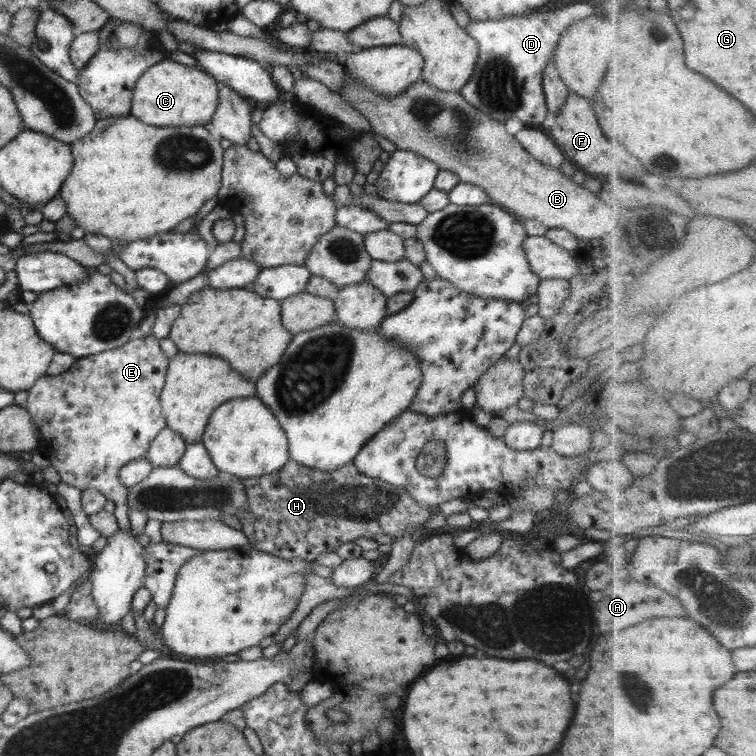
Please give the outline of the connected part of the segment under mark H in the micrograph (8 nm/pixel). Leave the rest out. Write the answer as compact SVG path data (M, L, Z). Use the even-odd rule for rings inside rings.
M290 460L274 474L250 478L250 482L242 478L242 484L250 496L250 514L240 520L242 532L250 538L252 546L278 558L300 558L314 563L319 554L336 552L341 544L354 542L360 536L370 539L376 534L392 536L390 557L385 569L376 574L376 583L386 583L396 570L406 566L416 546L412 528L425 526L430 518L430 509L416 503L406 489L362 474L353 462L338 470L322 472Z

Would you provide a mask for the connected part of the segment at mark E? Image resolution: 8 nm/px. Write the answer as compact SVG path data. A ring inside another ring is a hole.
M136 334L118 348L76 359L72 367L61 374L41 376L27 390L25 407L41 434L38 451L51 460L62 482L81 491L94 488L115 502L118 527L123 531L130 528L126 506L129 488L120 482L118 471L132 460L145 458L152 440L167 426L159 394L165 385L168 366L169 358L160 349L159 338Z

